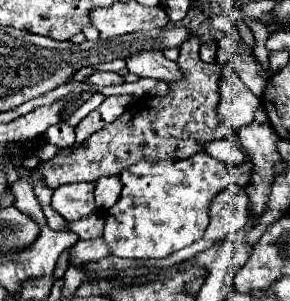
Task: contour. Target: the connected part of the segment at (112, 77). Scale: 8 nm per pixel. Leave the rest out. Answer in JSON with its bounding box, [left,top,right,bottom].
[84,71,124,85]

